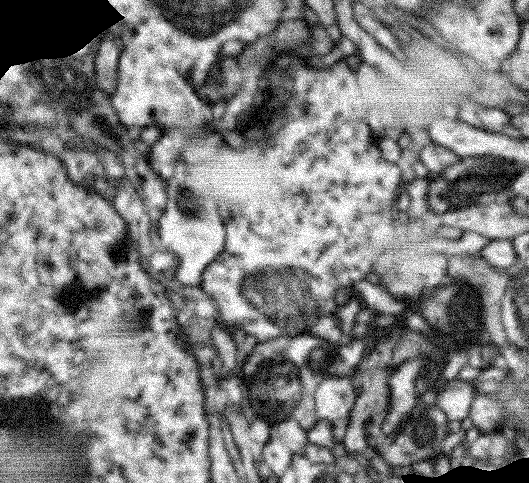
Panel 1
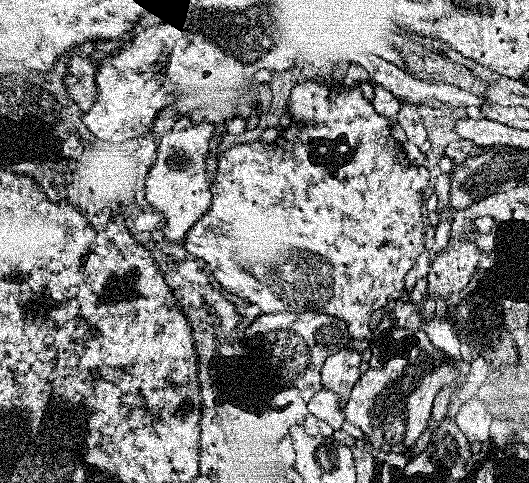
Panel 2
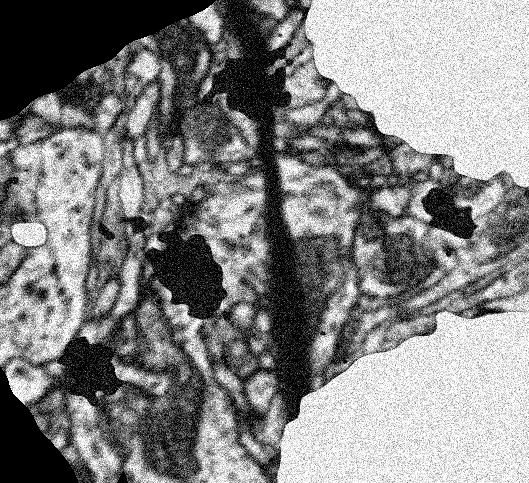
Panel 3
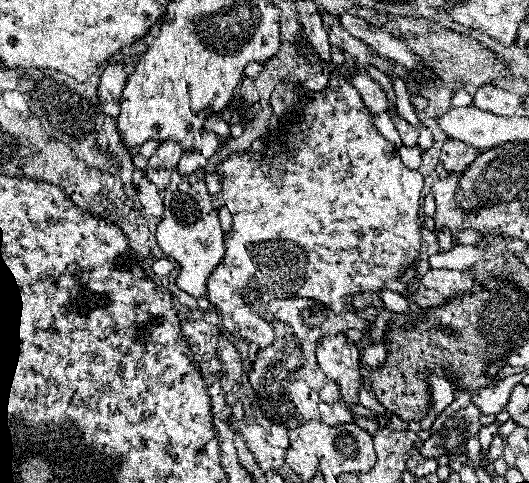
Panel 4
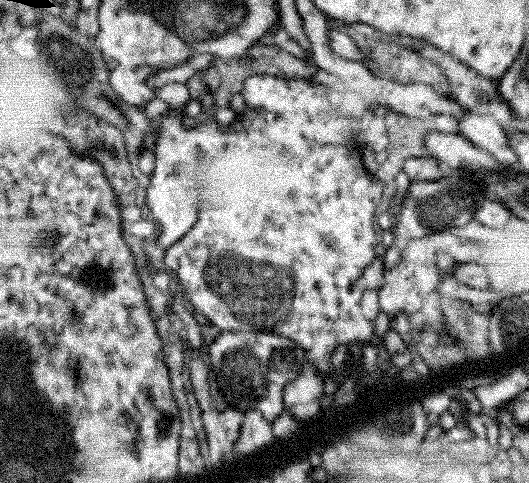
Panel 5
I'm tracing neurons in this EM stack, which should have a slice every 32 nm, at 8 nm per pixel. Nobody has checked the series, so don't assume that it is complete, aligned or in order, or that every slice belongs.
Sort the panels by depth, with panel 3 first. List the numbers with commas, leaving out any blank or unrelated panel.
3, 5, 2, 1, 4

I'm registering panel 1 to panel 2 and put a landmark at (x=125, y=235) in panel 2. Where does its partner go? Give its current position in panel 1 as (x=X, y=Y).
(x=141, y=273)

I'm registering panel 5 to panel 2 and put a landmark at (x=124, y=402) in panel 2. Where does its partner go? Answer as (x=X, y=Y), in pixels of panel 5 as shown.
(x=106, y=416)

